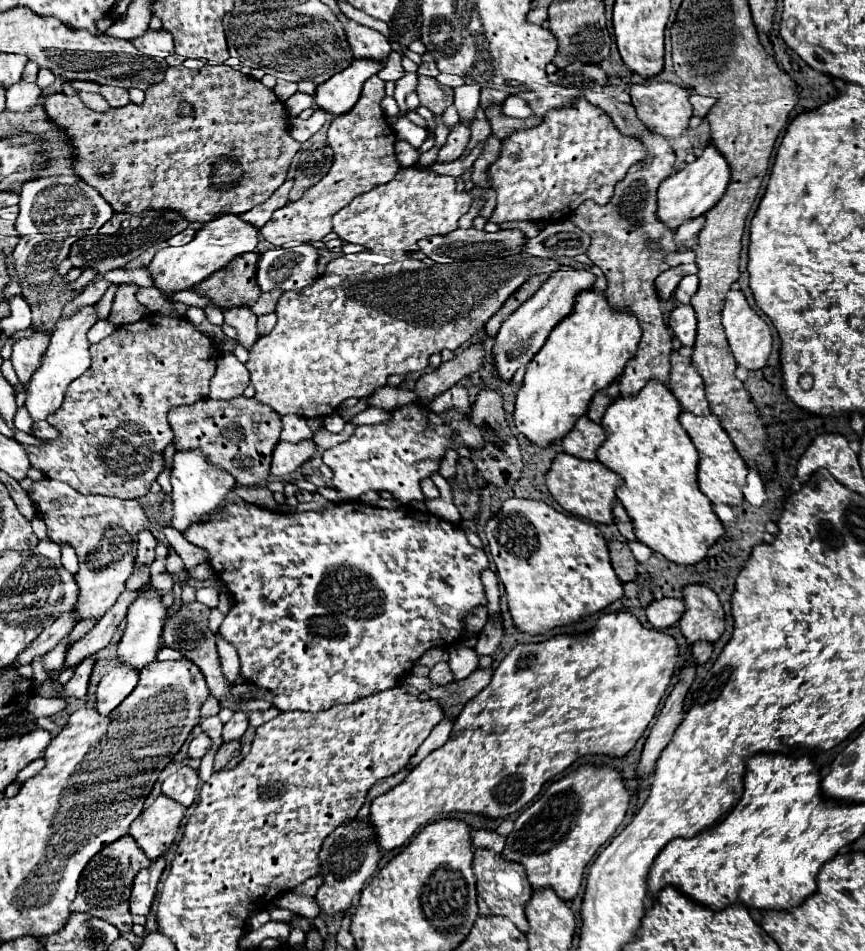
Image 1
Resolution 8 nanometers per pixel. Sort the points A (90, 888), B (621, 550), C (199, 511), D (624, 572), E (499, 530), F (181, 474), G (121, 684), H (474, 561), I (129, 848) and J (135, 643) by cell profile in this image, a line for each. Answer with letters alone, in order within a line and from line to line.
A I
B D
C F
E
G
H
J

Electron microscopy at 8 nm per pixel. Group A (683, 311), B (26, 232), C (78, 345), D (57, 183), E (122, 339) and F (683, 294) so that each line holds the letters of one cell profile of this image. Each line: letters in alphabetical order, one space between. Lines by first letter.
A
B D
C
E
F

